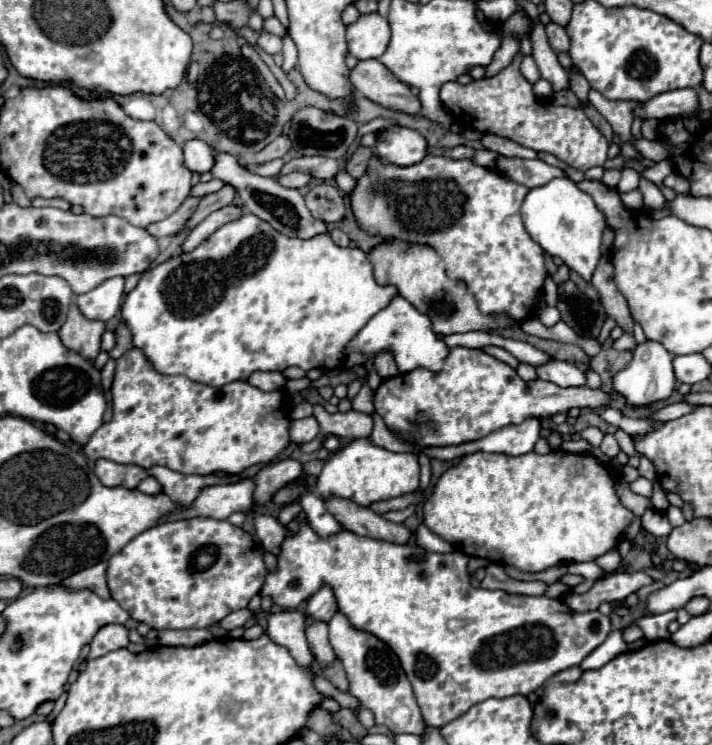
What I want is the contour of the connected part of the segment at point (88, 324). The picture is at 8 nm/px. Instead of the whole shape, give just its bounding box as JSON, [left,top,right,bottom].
[60,302,104,360]

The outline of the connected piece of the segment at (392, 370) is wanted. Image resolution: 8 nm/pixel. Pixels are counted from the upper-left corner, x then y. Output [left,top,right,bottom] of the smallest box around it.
[374,352,398,380]

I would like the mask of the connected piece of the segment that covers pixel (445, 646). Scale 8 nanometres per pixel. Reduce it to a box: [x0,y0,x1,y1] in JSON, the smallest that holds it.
[260,522,610,728]

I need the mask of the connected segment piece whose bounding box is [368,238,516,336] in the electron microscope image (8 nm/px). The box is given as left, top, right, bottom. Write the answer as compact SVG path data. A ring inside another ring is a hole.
M398 238L384 240L368 252L368 260L374 266L374 278L380 286L392 284L398 288L398 294L406 298L420 314L428 316L432 322L432 330L440 336L462 334L470 330L504 330L512 328L516 320L508 314L482 314L474 296L468 292L466 282L452 280L446 276L444 262L440 254L426 244L410 244Z

